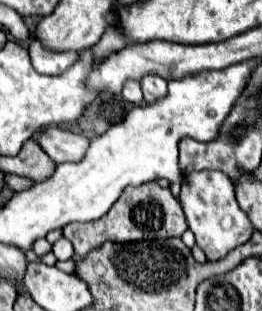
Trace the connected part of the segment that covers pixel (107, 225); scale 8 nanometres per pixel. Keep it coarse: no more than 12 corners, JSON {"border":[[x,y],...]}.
{"border":[[156,182],[124,190],[96,222],[62,236],[82,258],[96,246],[180,238],[184,212]]}

